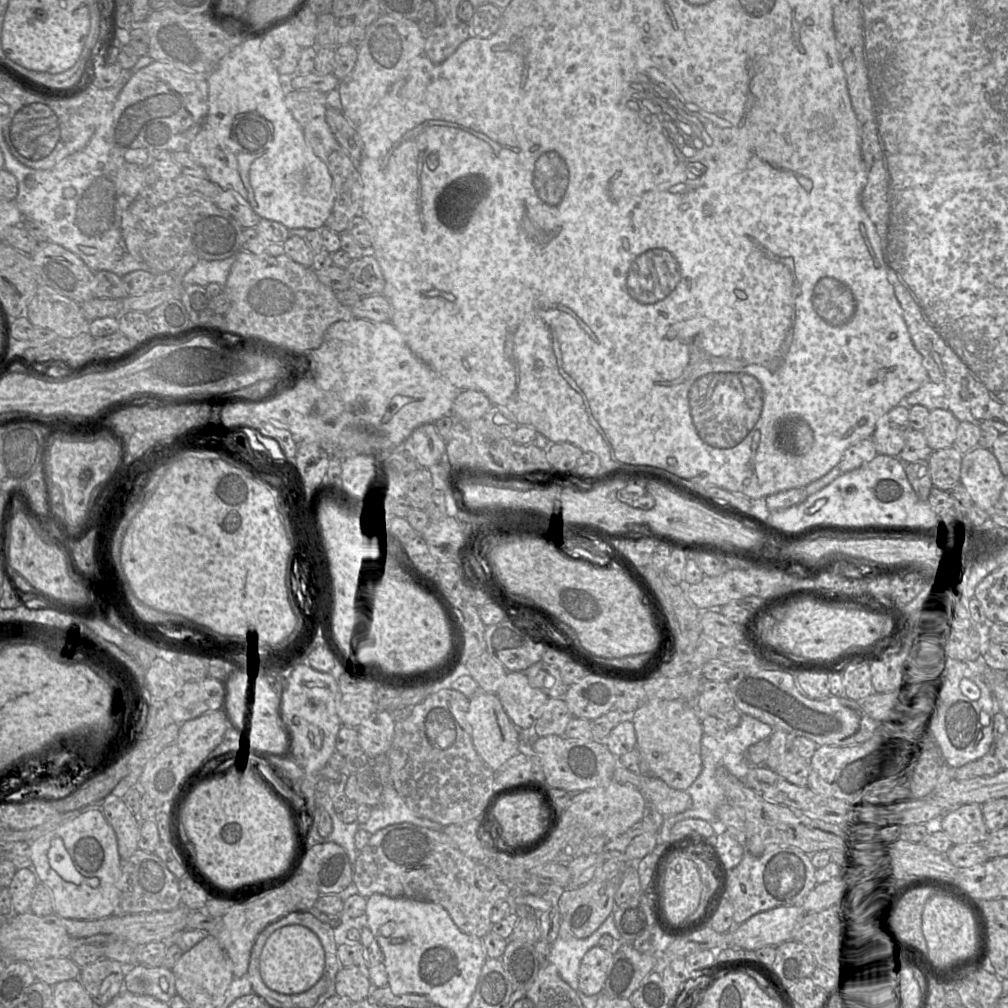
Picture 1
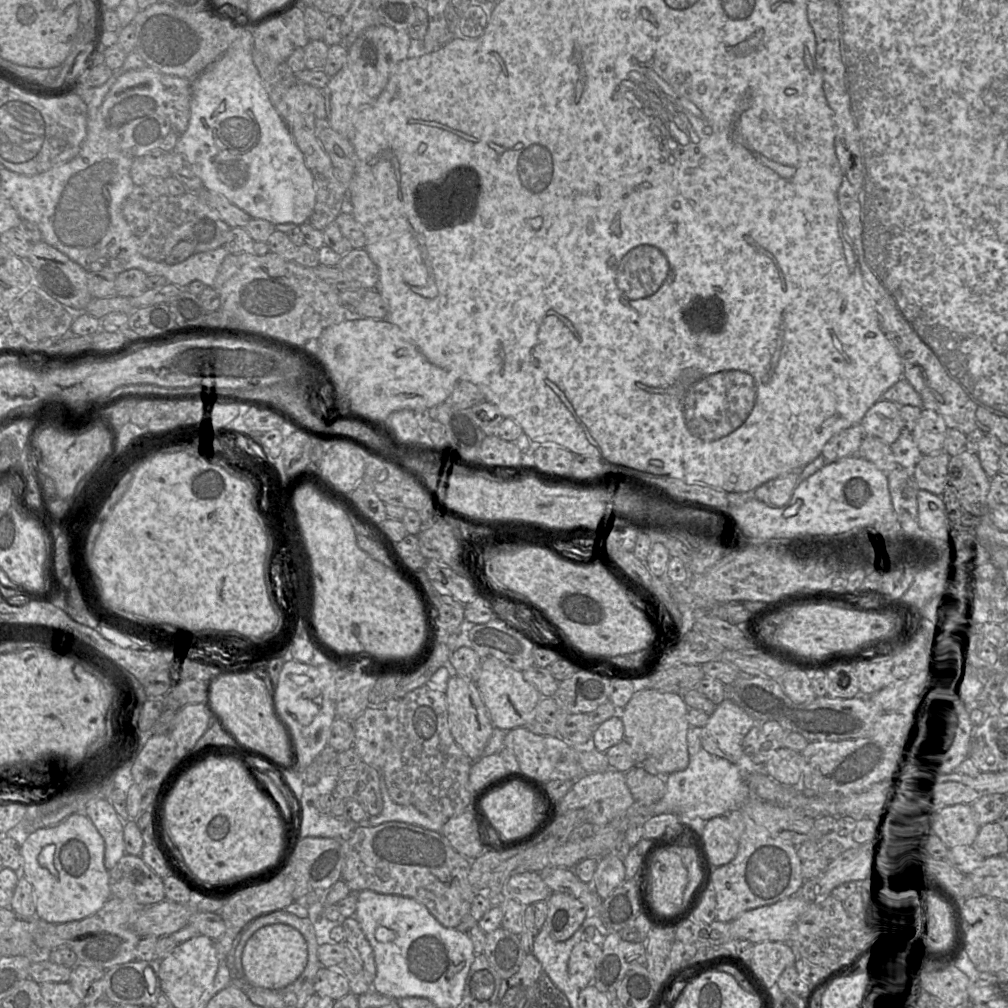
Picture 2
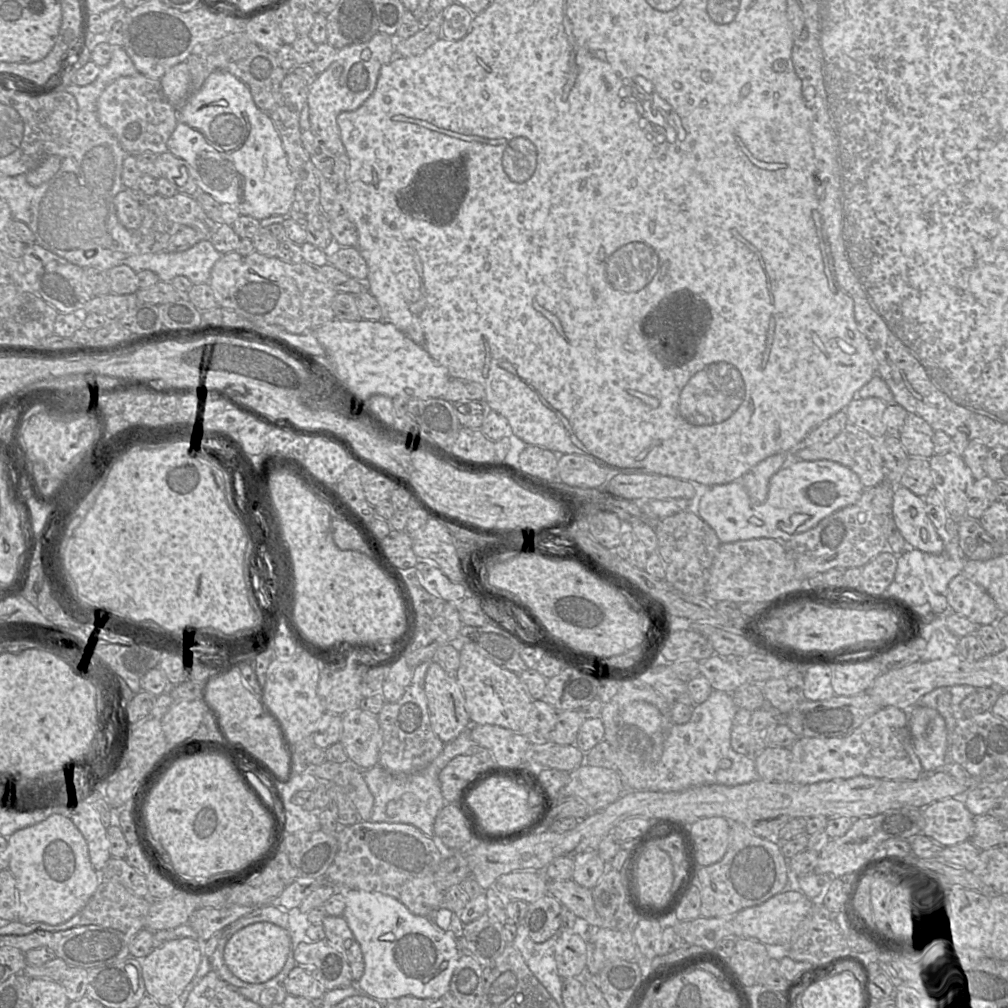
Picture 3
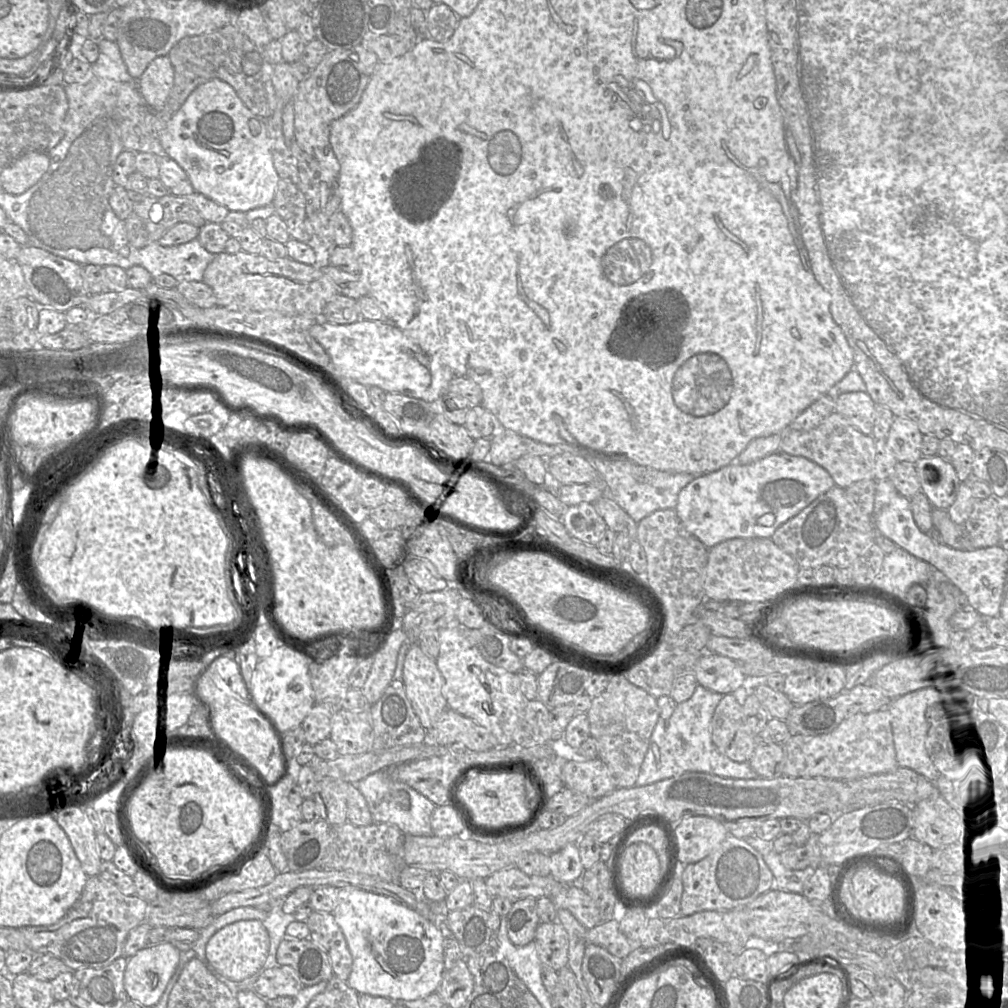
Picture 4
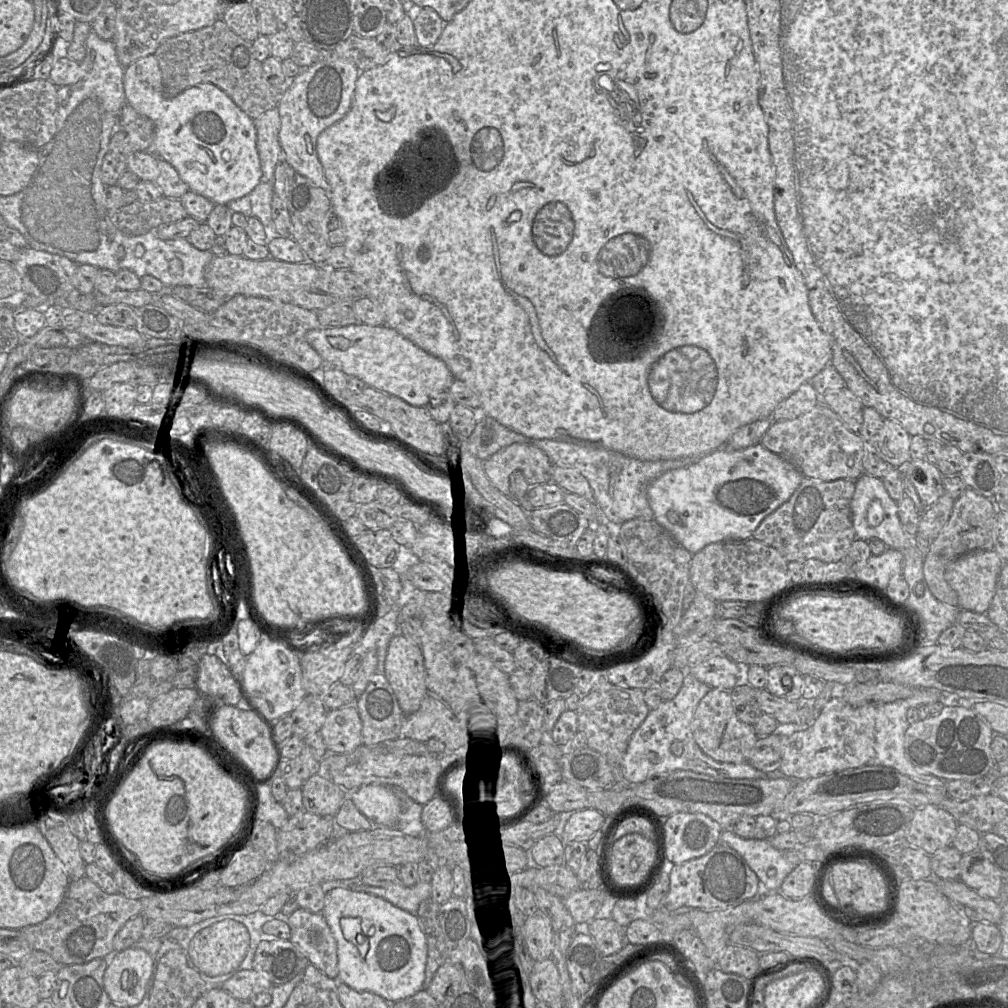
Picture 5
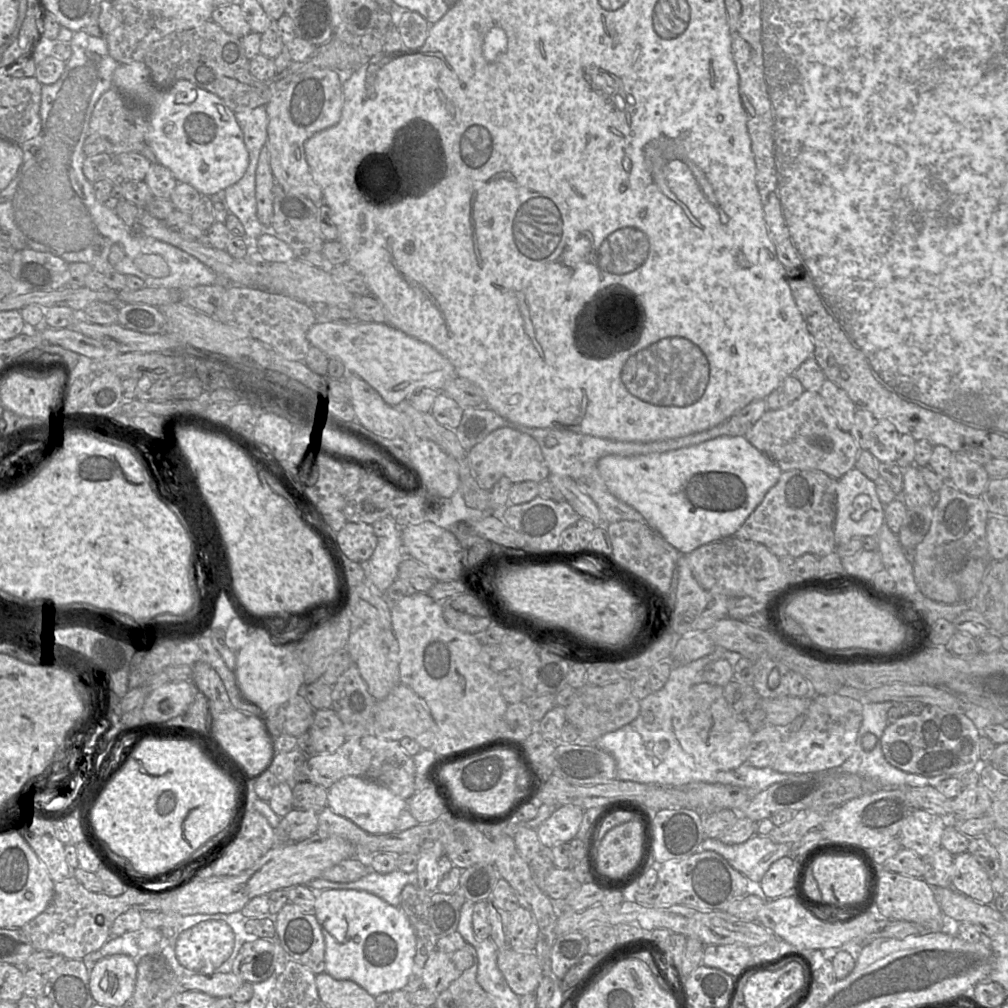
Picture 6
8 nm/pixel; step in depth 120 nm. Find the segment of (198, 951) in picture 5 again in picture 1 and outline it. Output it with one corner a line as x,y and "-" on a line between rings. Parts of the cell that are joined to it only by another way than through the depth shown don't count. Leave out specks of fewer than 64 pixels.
301,925
275,930
266,940
259,956
259,973
265,985
281,994
300,994
312,988
322,977
325,953
317,935

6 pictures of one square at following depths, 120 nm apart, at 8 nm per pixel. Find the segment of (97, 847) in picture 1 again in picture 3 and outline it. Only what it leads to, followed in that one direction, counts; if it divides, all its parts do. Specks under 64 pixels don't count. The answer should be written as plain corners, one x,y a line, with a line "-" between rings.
53,814
46,820
20,829
8,838
9,867
18,893
18,917
23,924
45,923
59,925
76,915
89,901
101,882
101,874
93,868
88,846
82,833
72,820

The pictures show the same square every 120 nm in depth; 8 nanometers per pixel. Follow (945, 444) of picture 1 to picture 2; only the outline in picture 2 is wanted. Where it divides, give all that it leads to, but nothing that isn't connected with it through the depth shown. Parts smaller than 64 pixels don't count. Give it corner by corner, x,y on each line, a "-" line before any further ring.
923,408
912,430
912,436
922,455
943,451
948,426
943,417
930,408

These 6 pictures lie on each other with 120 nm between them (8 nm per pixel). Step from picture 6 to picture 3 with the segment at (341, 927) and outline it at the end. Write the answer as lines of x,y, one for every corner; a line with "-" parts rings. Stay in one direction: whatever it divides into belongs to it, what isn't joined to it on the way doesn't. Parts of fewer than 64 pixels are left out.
344,890
344,898
345,909
342,916
359,943
364,958
364,973
355,982
362,993
380,1002
395,1002
406,996
439,999
447,993
461,956
458,940
451,932
443,931
430,918
412,913
397,899
379,892

